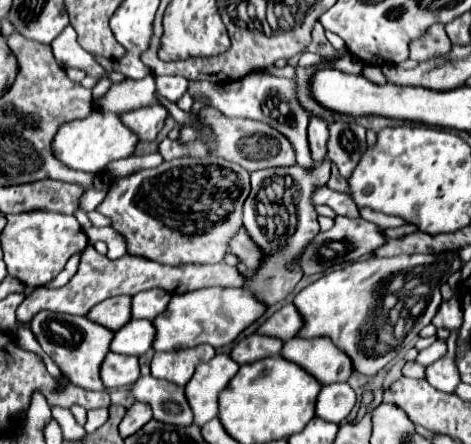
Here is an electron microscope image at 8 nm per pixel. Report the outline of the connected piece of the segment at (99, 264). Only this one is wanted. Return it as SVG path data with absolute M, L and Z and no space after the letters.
M86 246L74 278L62 288L36 288L18 306L16 318L28 322L28 320L32 320L32 316L38 310L52 310L52 312L86 316L94 304L98 304L106 298L112 298L112 296L120 296L120 294L134 296L142 290L150 290L150 288L160 288L166 292L172 292L172 294L186 294L186 292L206 288L206 286L240 288L240 286L244 286L244 274L236 266L228 266L226 262L220 262L220 264L180 264L180 266L172 268L166 264L156 264L154 260L144 260L142 256L128 256L128 254L118 260L110 260L110 258L98 254L94 250L94 246Z

